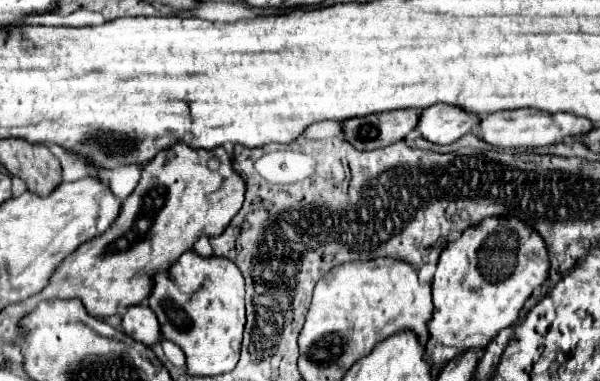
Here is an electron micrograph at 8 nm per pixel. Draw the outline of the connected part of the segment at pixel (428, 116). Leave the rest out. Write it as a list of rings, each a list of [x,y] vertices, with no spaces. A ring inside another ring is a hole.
[[[434,104],[420,114],[418,130],[434,144],[452,144],[464,134],[476,130],[480,116],[464,112],[464,108],[450,108],[450,104]]]

